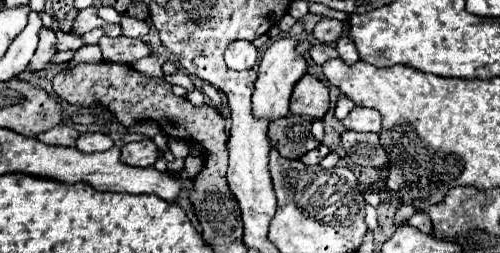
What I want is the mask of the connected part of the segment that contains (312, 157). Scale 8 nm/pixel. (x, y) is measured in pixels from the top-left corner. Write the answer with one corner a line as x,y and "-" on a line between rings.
320,144
318,148
314,148
314,150
310,150
306,156
302,156
300,160
304,162
304,164
308,164
308,166
316,166
316,164
320,164
320,160
328,154
330,150
328,150
328,146
324,146
324,144

